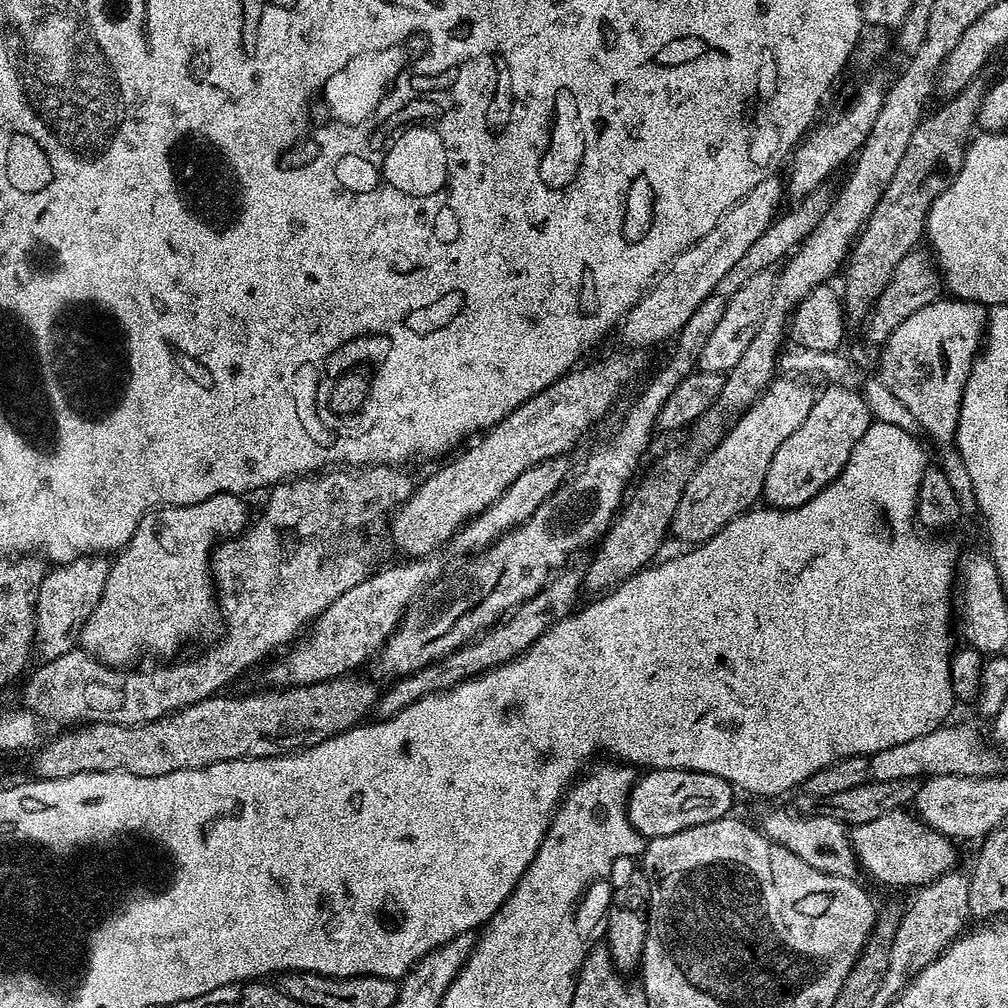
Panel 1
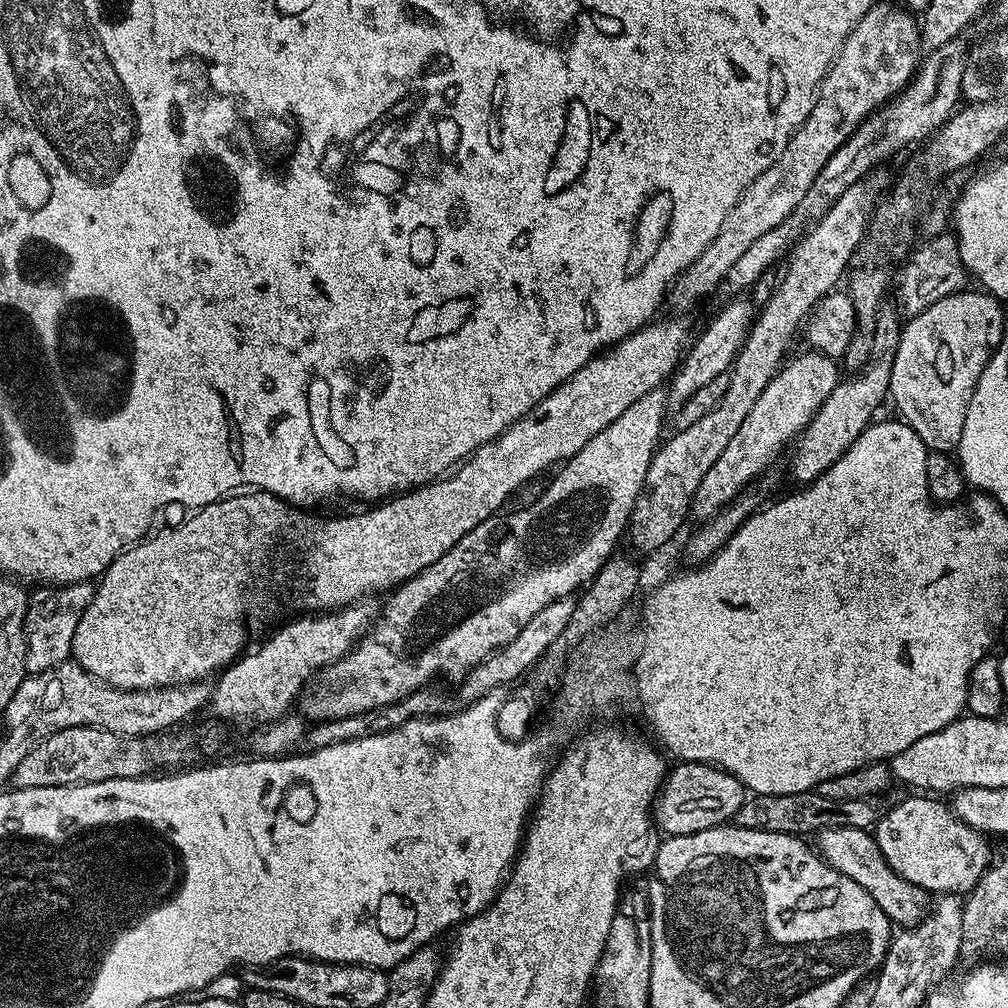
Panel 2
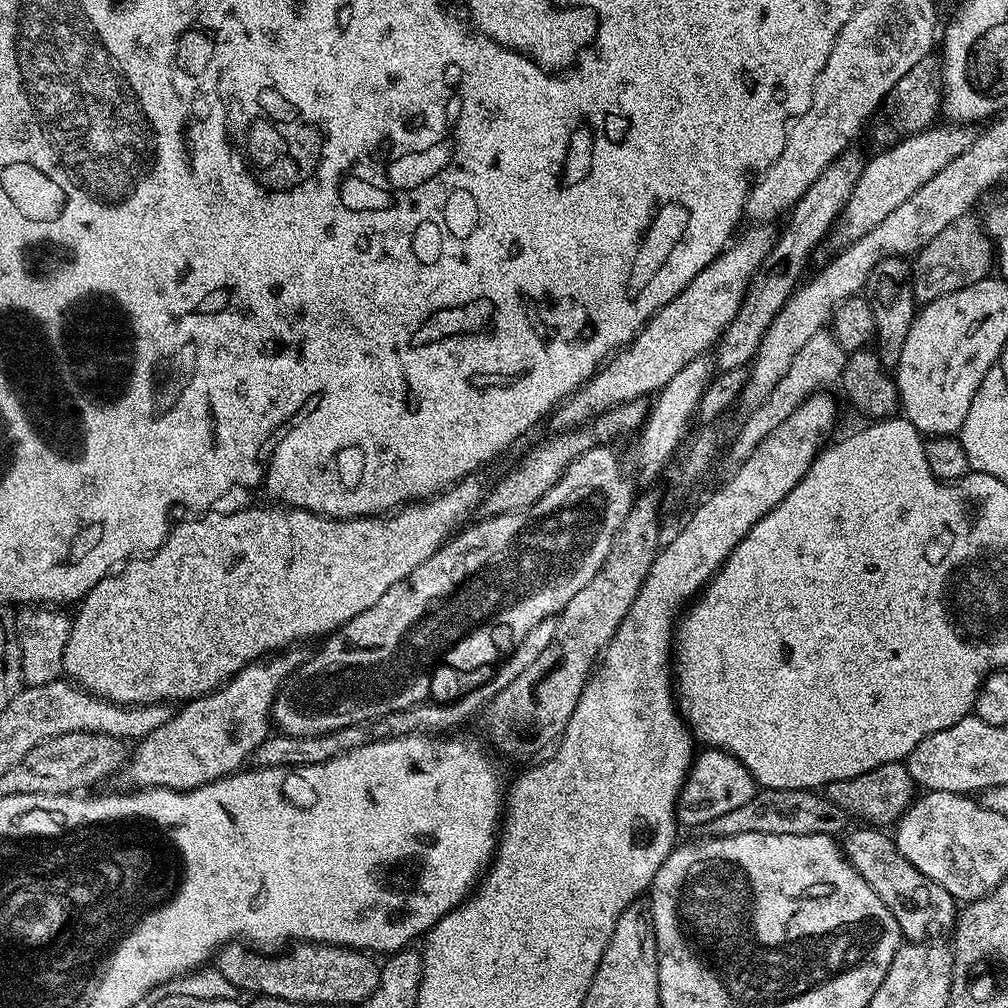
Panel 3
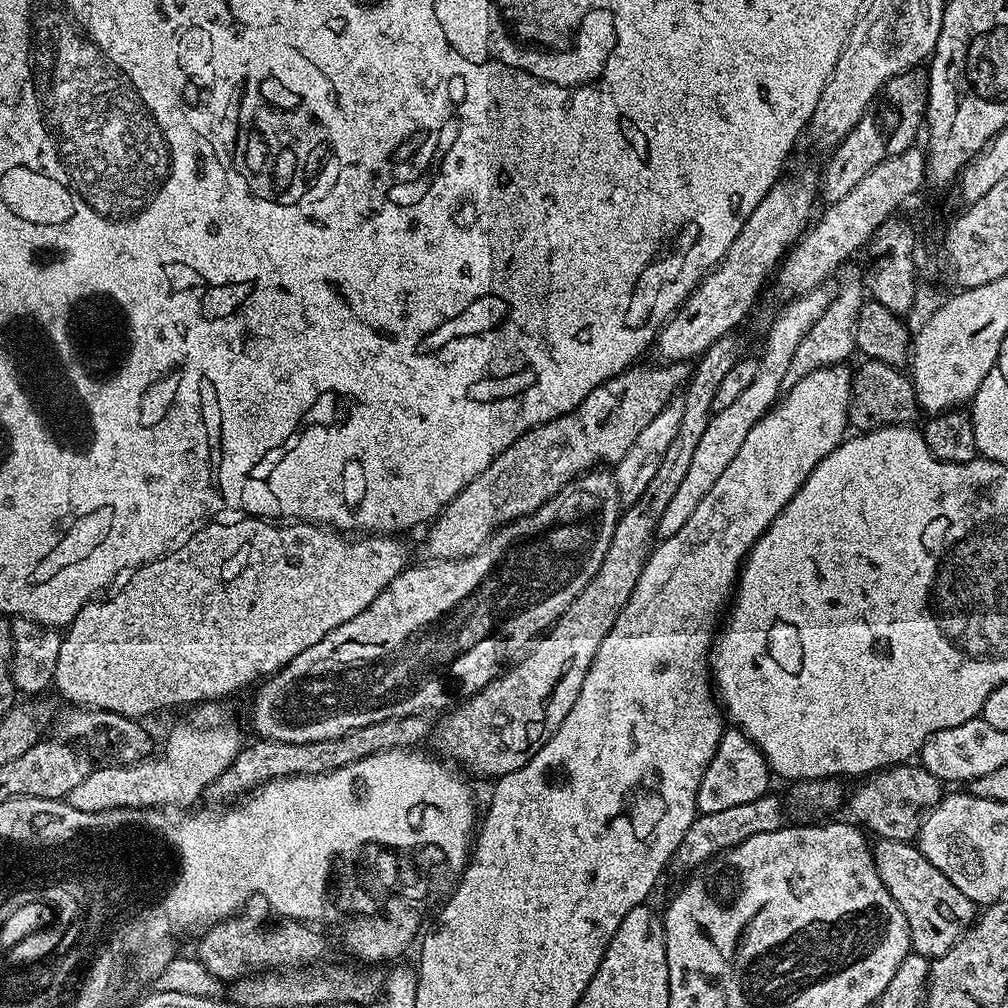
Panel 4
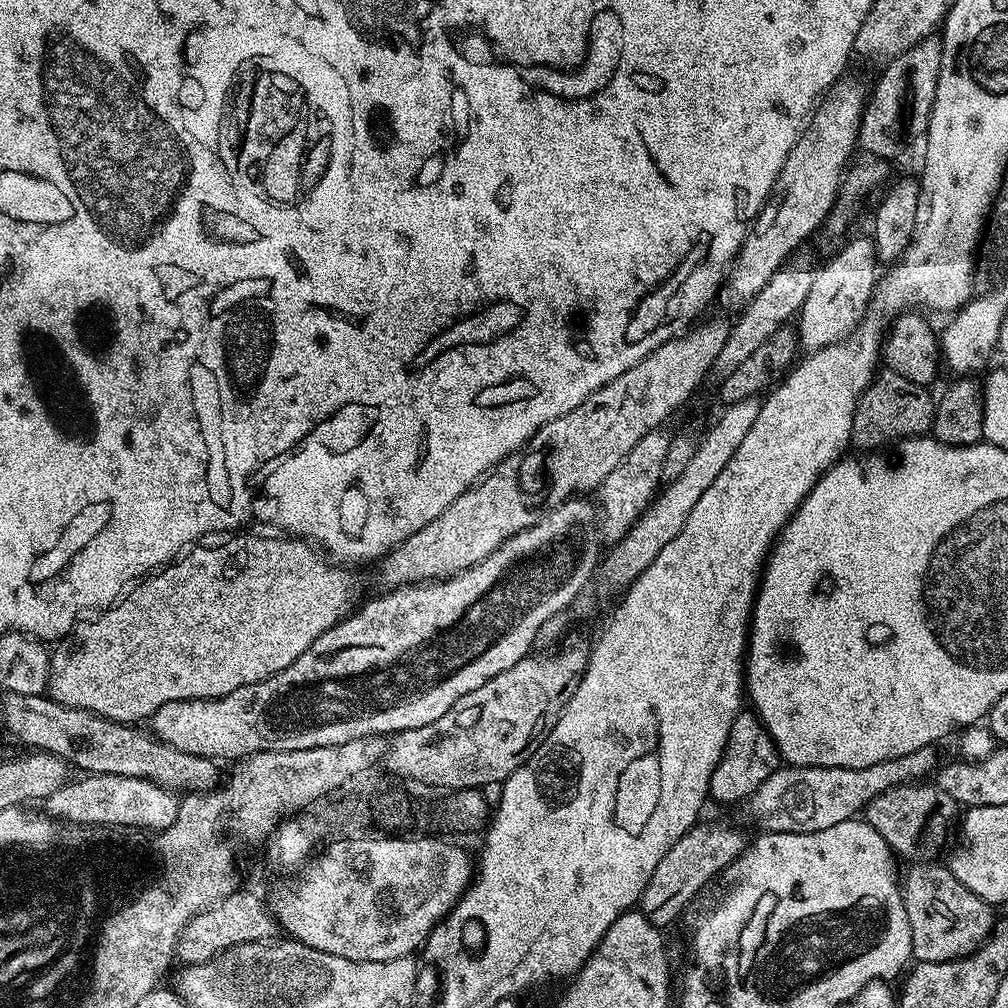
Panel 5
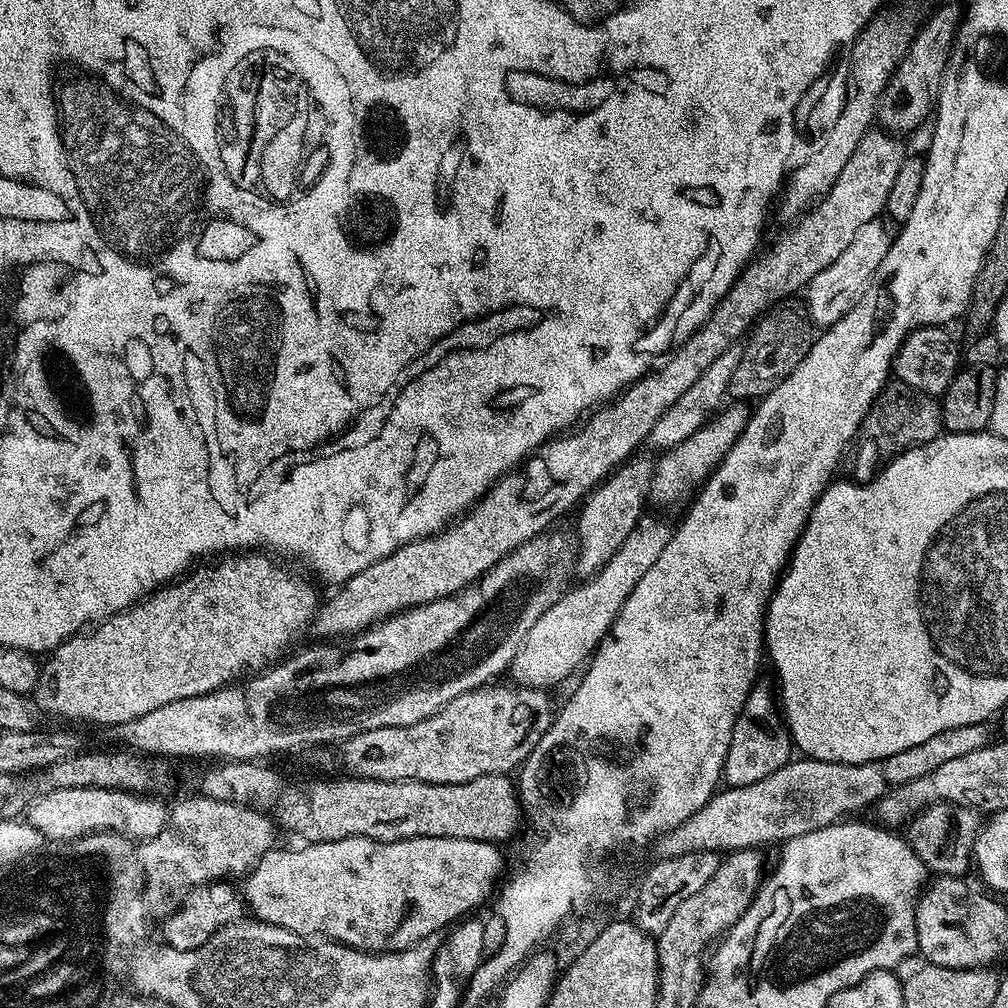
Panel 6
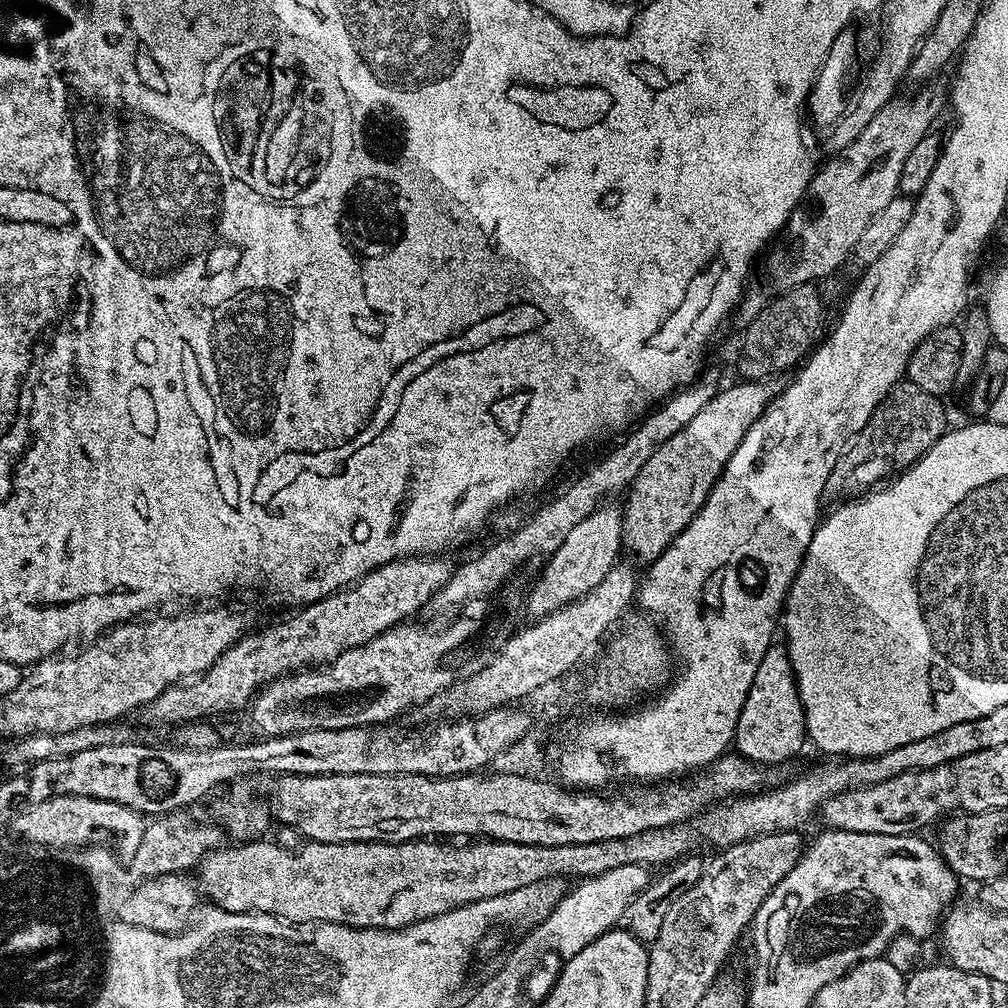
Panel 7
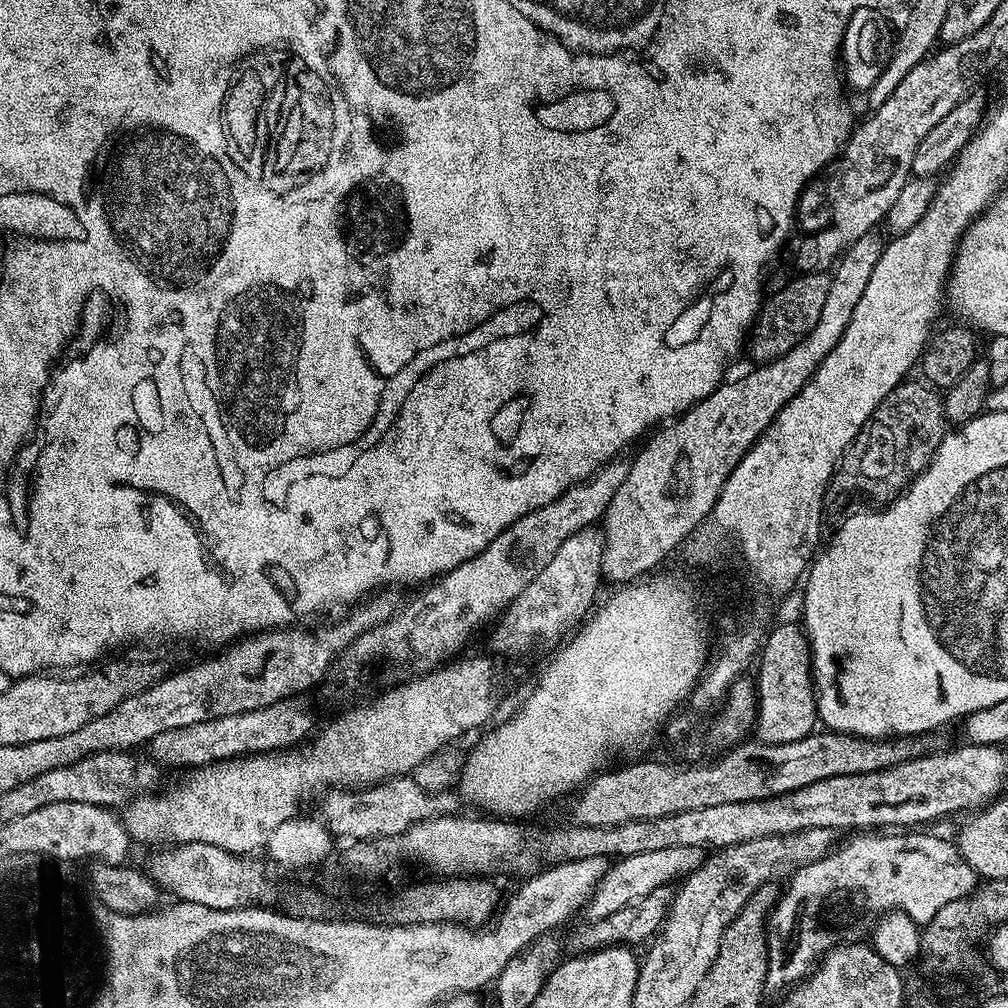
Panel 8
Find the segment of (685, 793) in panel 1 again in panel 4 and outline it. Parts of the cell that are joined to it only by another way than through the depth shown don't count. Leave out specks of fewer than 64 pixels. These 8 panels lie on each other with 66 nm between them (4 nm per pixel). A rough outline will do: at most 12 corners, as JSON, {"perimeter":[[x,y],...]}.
{"perimeter":[[739,730],[725,731],[696,806],[717,813],[769,791],[770,769]]}

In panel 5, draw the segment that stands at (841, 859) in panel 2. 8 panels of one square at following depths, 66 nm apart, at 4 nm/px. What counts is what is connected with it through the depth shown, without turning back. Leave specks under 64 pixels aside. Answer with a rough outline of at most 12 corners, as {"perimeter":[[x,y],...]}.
{"perimeter":[[943,863],[902,876],[912,955],[961,960],[992,934],[993,905]]}

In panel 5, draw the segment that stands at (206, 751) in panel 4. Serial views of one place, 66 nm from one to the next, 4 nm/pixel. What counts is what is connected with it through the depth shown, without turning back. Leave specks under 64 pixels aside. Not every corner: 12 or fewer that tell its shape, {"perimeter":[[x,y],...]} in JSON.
{"perimeter":[[118,774],[69,779],[46,801],[69,824],[161,833],[181,797]]}

